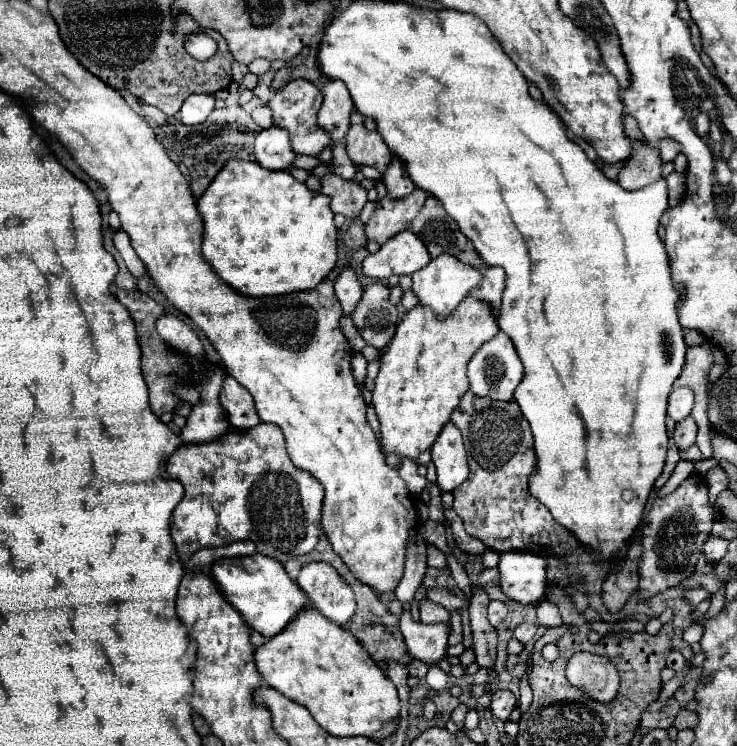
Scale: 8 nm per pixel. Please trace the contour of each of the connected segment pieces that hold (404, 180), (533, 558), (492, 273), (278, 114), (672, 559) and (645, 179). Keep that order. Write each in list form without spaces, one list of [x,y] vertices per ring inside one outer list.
[[[396,157],[392,159],[392,165],[386,169],[382,181],[386,185],[388,197],[392,197],[392,199],[402,199],[402,197],[410,195],[416,189],[414,183],[412,183],[412,179],[408,177],[408,173],[404,171],[402,163]]]
[[[502,553],[500,555],[500,587],[504,595],[522,605],[540,605],[548,589],[548,559],[536,553]]]
[[[488,267],[482,271],[484,279],[482,283],[472,289],[472,297],[478,301],[484,301],[490,305],[492,315],[496,317],[500,311],[500,301],[502,301],[502,293],[504,293],[504,285],[506,285],[506,273],[500,267]]]
[[[294,79],[294,81],[286,83],[266,103],[272,109],[274,125],[278,125],[278,127],[282,127],[282,129],[288,131],[292,149],[296,153],[302,153],[302,155],[320,155],[320,151],[326,145],[330,145],[328,135],[316,123],[316,113],[320,109],[320,103],[322,103],[322,91],[314,83],[310,83],[306,79]]]
[[[700,477],[686,479],[676,491],[666,497],[654,497],[654,505],[646,517],[640,537],[644,547],[638,561],[642,597],[652,597],[654,593],[660,593],[668,587],[678,587],[694,573],[698,553],[702,551],[702,545],[710,535],[716,515],[716,509],[710,505],[708,487]]]
[[[632,141],[632,153],[628,161],[620,163],[618,183],[624,189],[634,191],[656,183],[660,177],[662,177],[662,161],[658,149],[642,141]]]

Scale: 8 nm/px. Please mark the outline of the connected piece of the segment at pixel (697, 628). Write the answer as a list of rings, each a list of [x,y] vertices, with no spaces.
[[[692,623],[692,627],[684,631],[684,639],[686,639],[690,645],[694,645],[694,643],[698,643],[698,641],[700,641],[702,633],[704,633],[702,623]]]

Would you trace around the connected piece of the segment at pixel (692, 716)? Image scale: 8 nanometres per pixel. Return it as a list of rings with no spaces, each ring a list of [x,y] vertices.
[[[680,709],[676,719],[674,719],[674,727],[676,729],[694,729],[698,725],[698,715],[694,711],[688,709]]]

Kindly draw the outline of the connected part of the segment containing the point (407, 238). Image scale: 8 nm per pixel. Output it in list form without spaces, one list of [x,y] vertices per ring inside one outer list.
[[[400,231],[388,239],[376,253],[362,261],[362,273],[370,279],[388,279],[392,275],[412,275],[428,265],[430,255],[414,233]]]

